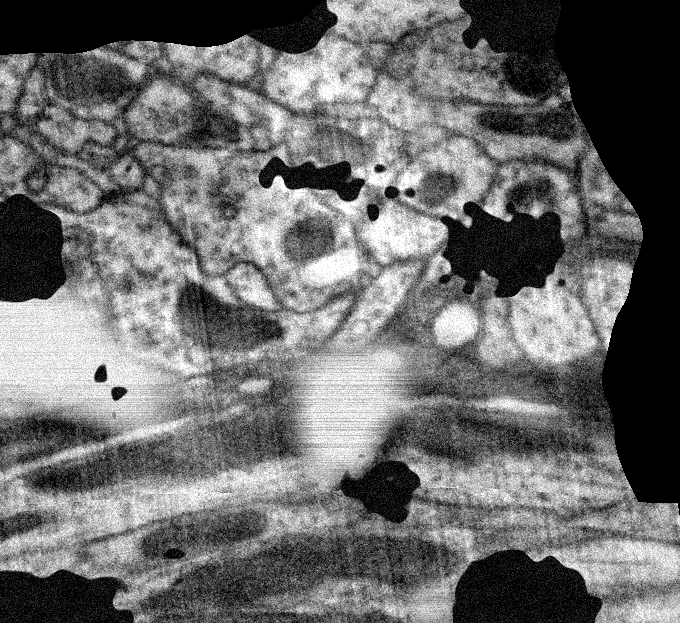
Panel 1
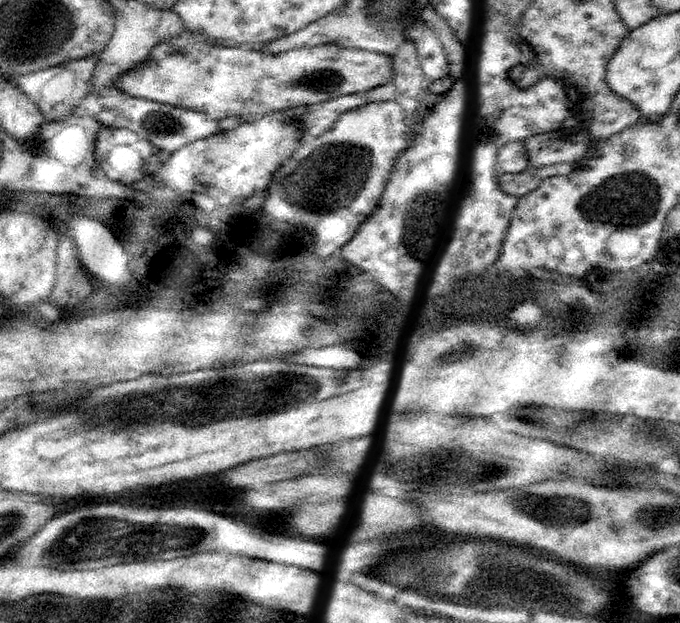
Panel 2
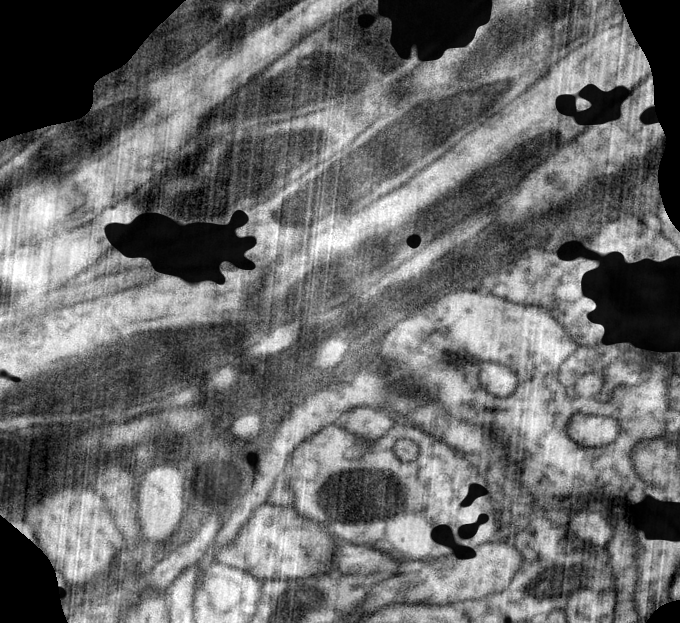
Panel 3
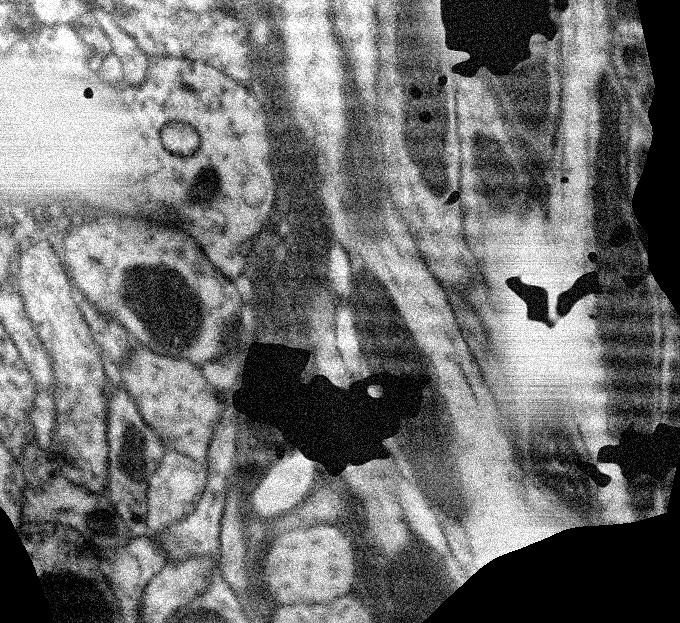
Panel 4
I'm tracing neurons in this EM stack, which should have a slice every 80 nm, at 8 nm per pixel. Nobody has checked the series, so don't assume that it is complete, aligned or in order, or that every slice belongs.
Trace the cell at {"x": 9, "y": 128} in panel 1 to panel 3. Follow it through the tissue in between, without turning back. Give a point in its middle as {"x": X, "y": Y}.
{"x": 659, "y": 548}

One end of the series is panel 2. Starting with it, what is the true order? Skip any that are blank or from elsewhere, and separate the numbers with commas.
2, 4, 3, 1

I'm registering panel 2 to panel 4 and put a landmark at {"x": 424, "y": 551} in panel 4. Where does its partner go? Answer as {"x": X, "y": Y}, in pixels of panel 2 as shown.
{"x": 12, "y": 388}

